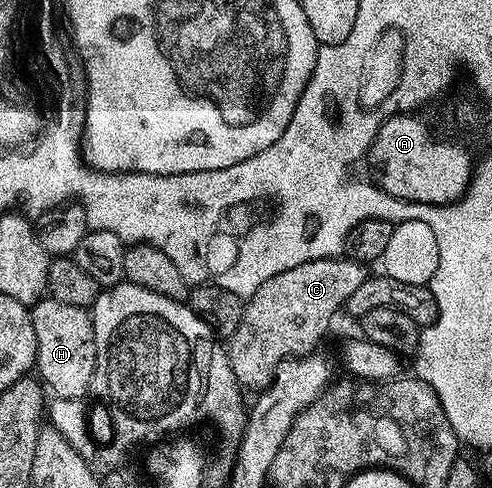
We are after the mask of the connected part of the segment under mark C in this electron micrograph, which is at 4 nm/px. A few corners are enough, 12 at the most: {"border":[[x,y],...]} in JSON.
{"border":[[349,257],[290,267],[247,298],[227,346],[263,391],[370,276]]}

